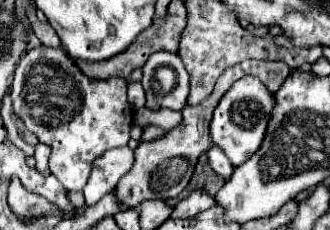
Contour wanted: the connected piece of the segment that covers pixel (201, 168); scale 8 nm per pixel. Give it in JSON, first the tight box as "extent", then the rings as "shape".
{"extent":[168,154,226,206],"shape":[[[202,154],[202,158],[198,160],[198,164],[196,164],[196,168],[194,168],[194,176],[192,176],[188,188],[186,188],[178,198],[168,200],[168,204],[174,206],[180,198],[184,198],[188,192],[192,192],[192,190],[196,190],[196,188],[204,188],[204,190],[208,190],[210,194],[216,194],[216,192],[224,186],[224,182],[226,182],[226,180],[222,180],[218,174],[214,174],[214,170],[208,166],[208,158]]]}

